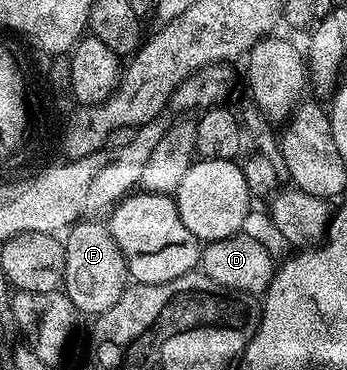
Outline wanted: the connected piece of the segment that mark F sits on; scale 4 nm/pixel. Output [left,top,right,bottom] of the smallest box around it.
[64,219,128,318]

